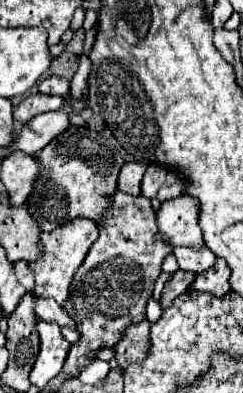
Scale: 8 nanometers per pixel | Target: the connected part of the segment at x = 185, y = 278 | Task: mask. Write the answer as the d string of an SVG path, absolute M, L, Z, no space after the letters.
M178 269L178 271L172 275L172 279L164 285L164 291L162 291L162 307L168 307L168 305L176 299L178 293L186 291L186 289L190 287L192 279L194 279L194 273Z

